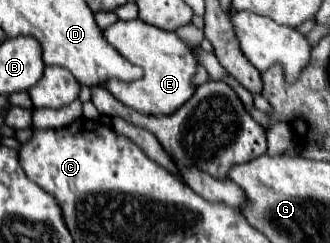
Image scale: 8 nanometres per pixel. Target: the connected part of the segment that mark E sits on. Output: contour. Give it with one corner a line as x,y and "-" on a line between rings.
137,18
129,22
117,20
115,24
111,24
111,28
103,30
103,36
125,60
143,68
141,80
133,82
109,80
103,84
117,100
143,114
171,114
193,96
195,88
191,84
191,78
195,74
197,60
191,52
187,52
189,48
179,40
175,32
165,32
161,28
143,24

